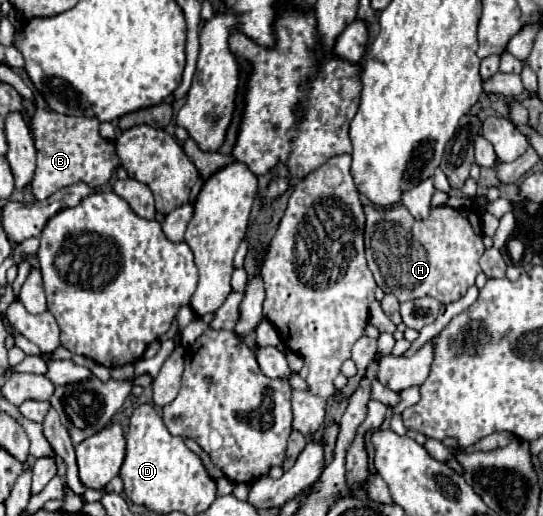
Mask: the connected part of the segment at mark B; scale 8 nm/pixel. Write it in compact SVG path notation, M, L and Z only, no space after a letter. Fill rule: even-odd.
M35 110L29 126L37 148L37 168L29 188L37 200L45 200L59 188L71 186L75 182L85 182L99 188L107 184L113 172L121 166L115 144L101 138L97 118L75 118L51 110Z

